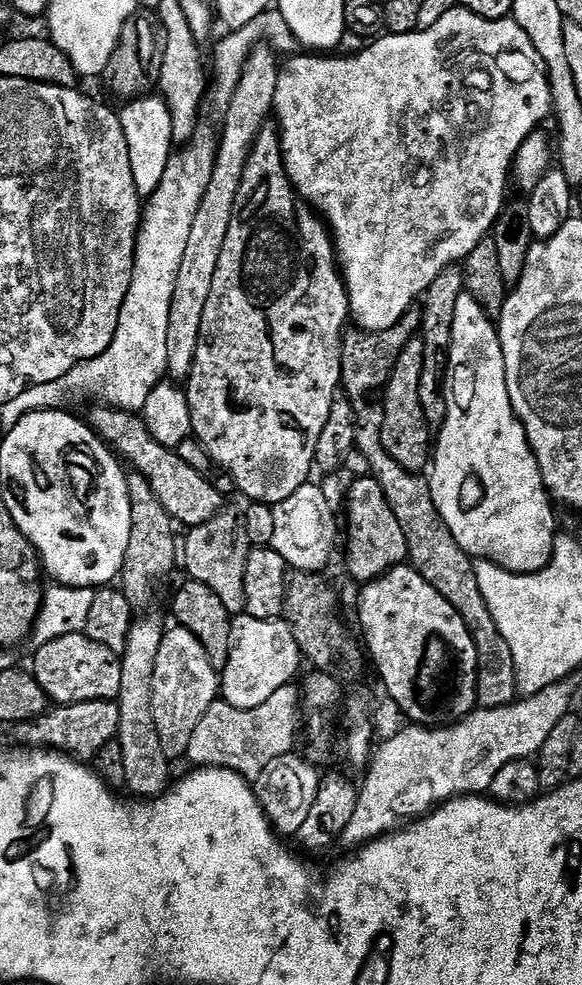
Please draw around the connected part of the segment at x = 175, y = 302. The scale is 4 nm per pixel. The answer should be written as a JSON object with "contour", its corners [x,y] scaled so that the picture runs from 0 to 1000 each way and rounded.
{"contour":[[[435,48],[426,62],[419,65],[419,73],[412,76],[409,87],[383,115],[385,135],[376,135],[375,138],[371,166],[364,170],[361,189],[354,189],[354,197],[333,221],[333,229],[326,234],[326,242],[316,255],[316,264],[309,267],[302,282],[302,293],[296,299],[292,315],[287,377],[287,381],[297,382],[294,385],[302,388],[314,387],[328,379],[349,315],[361,303],[375,258],[381,254],[388,234],[399,224],[399,214],[405,208],[405,199],[412,196],[419,170],[426,168],[426,156],[455,125],[454,117],[462,117],[469,113],[478,63],[474,65],[474,57],[464,50],[447,48]]]}

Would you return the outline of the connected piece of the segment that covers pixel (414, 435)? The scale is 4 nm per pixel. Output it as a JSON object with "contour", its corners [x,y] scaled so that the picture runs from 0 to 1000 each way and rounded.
{"contour":[[[710,343],[701,346],[701,350],[692,353],[687,360],[677,366],[677,373],[670,378],[670,385],[663,390],[667,403],[656,406],[662,420],[660,455],[689,473],[701,476],[703,480],[708,481],[715,481],[729,473],[732,475],[739,469],[735,460],[739,447],[735,451],[735,430],[729,427],[729,406],[725,404],[729,402],[723,395],[730,360],[727,344]]]}

